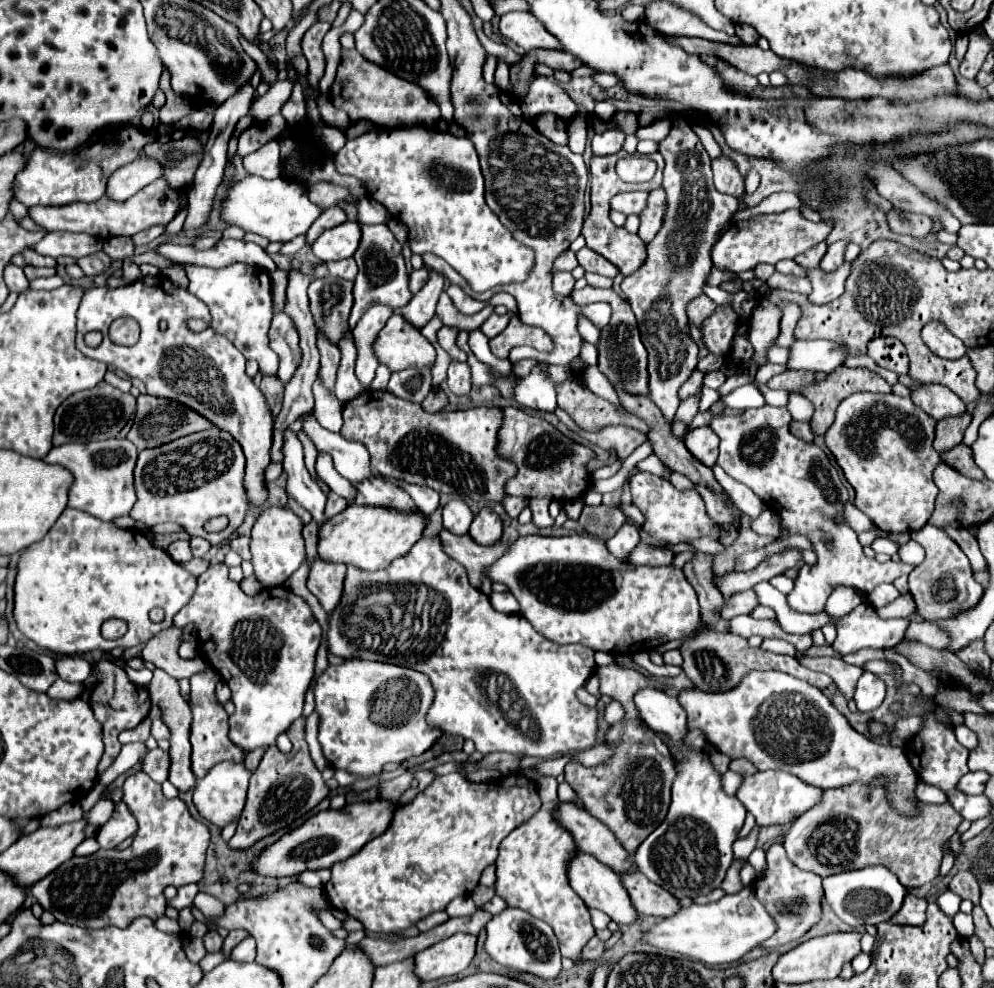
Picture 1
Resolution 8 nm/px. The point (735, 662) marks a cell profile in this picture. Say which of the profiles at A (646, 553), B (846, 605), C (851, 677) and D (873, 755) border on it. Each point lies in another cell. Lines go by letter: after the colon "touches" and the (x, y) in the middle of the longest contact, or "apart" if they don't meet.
A: apart
B: apart
C: touches (813, 669)
D: touches (765, 670)

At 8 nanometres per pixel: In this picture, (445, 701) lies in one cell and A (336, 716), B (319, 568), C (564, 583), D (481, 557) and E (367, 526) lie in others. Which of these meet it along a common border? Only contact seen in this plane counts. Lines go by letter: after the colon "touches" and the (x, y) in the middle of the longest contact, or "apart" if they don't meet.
A: touches (412, 669)
B: touches (343, 591)
C: touches (552, 640)
D: touches (462, 565)
E: touches (385, 567)

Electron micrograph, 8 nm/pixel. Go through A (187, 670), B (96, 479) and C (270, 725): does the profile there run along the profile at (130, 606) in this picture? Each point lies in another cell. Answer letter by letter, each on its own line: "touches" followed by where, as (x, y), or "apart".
A: touches (157, 632)
B: touches (89, 514)
C: touches (187, 603)

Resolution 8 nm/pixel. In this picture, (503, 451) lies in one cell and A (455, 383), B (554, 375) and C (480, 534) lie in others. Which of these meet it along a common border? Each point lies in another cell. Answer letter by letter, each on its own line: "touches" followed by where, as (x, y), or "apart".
A: apart
B: touches (527, 409)
C: apart

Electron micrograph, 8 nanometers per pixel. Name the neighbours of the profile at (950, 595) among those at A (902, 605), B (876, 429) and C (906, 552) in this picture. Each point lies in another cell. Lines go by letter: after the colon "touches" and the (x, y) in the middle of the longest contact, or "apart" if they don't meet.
A: touches (912, 601)
B: touches (920, 528)
C: touches (921, 545)

